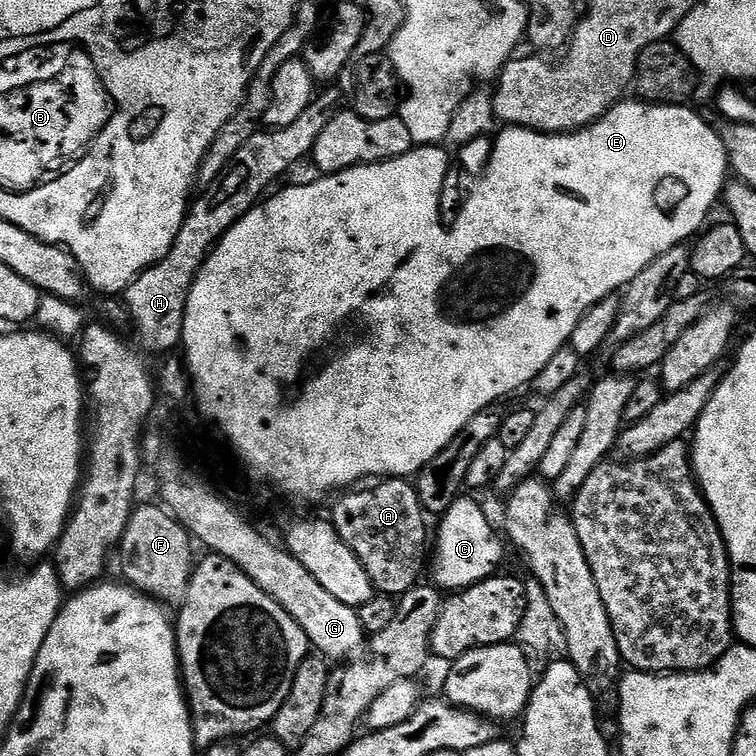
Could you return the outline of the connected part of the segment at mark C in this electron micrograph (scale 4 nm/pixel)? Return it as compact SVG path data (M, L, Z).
M462 494L439 519L438 538L436 540L435 537L434 555L430 560L430 576L432 572L435 580L433 583L439 589L448 589L445 590L448 592L463 591L495 575L504 556L504 548L483 508L467 496Z

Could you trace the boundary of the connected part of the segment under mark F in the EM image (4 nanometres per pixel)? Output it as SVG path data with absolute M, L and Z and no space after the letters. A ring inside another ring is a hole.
M159 503L142 504L133 507L132 517L130 522L126 522L126 530L118 545L123 579L138 592L143 592L165 605L179 606L184 603L192 581L194 537L176 521L167 507Z

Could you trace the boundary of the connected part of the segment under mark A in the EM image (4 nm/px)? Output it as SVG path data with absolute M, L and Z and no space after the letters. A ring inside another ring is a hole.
M384 478L373 484L376 484L373 488L361 487L337 495L330 519L342 542L350 546L358 562L362 562L366 574L370 574L373 589L377 593L399 598L417 587L421 583L420 575L423 572L425 575L426 557L430 552L429 521L415 487L407 479Z

